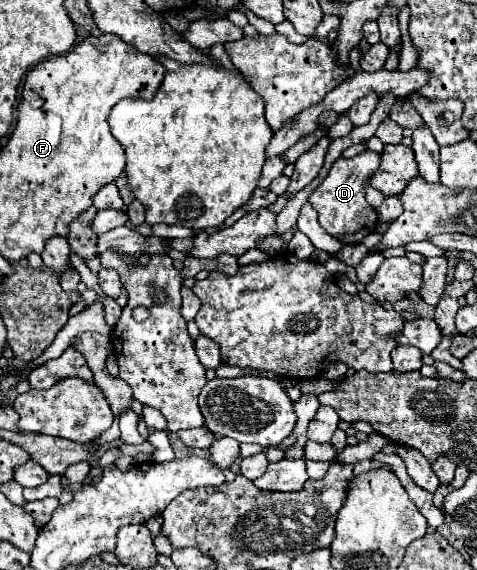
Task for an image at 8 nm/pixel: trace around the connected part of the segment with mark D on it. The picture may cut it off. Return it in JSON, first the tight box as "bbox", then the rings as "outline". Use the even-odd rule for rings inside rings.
{"bbox":[310,149,380,243],"outline":[[[366,149],[364,153],[358,153],[350,159],[336,159],[332,169],[328,171],[322,185],[316,187],[316,191],[310,195],[312,207],[318,211],[318,221],[332,237],[346,243],[362,243],[364,237],[374,233],[378,225],[378,213],[374,207],[366,201],[366,185],[370,185],[372,175],[380,167],[380,153]]]}

